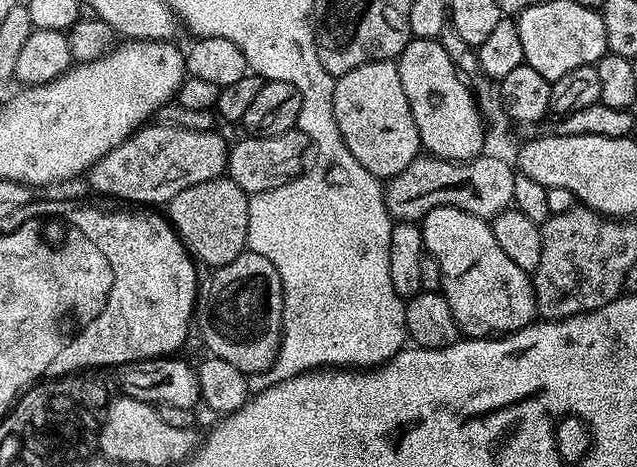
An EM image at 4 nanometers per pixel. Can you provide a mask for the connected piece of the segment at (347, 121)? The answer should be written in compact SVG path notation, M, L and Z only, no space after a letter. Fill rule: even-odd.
M373 60L337 77L332 106L336 110L336 126L340 126L344 146L352 150L352 158L373 176L389 178L400 174L419 156L422 139L394 60Z

